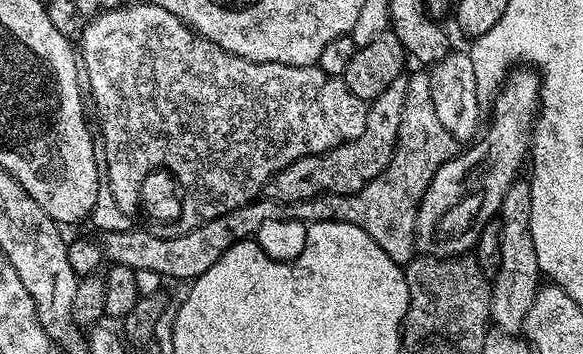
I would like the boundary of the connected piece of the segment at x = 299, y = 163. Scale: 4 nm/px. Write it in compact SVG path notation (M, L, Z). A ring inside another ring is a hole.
M401 76L389 83L378 98L369 102L368 123L357 139L335 144L327 153L301 157L296 159L296 163L288 163L288 167L284 167L266 184L265 196L285 207L313 197L359 193L364 187L368 187L372 179L386 170L394 154L400 135L400 121L404 119L405 94L406 77Z

